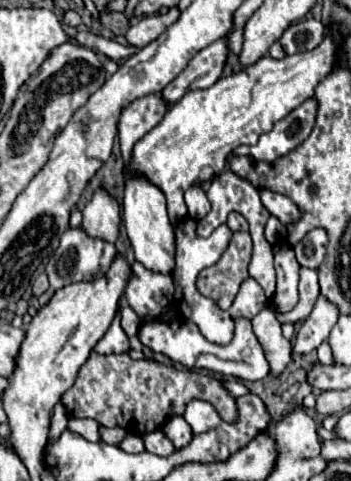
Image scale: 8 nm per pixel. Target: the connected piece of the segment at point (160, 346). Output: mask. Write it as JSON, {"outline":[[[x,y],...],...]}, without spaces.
{"outline":[[[183,317],[175,319],[171,323],[161,323],[161,321],[143,323],[141,329],[139,329],[139,339],[151,351],[163,353],[163,355],[171,357],[173,361],[177,361],[177,363],[181,363],[189,369],[203,368],[241,381],[259,381],[259,379],[265,379],[267,373],[269,373],[269,363],[263,355],[263,349],[257,341],[257,335],[253,333],[249,319],[239,319],[239,329],[235,329],[233,341],[225,347],[209,343],[201,335],[201,331],[197,329],[197,325],[193,325],[193,321],[183,319]]]}

